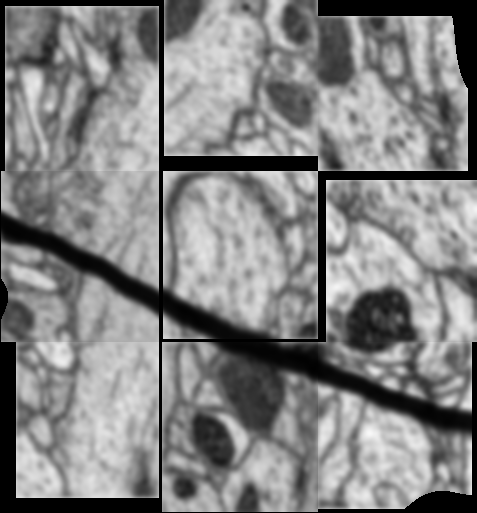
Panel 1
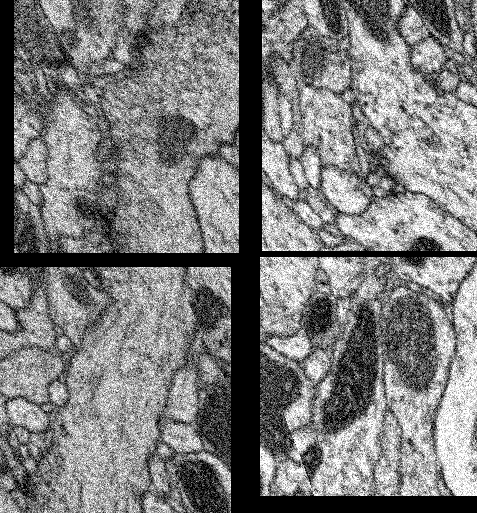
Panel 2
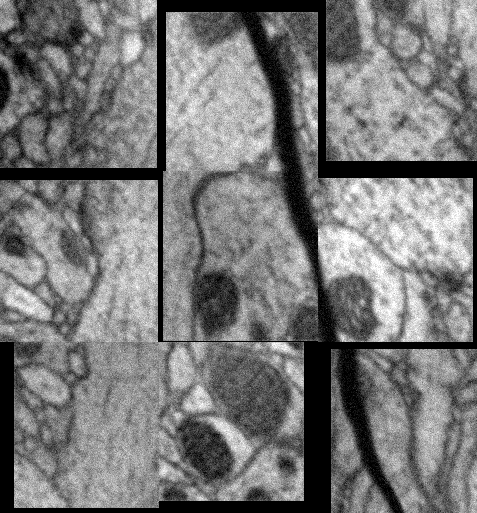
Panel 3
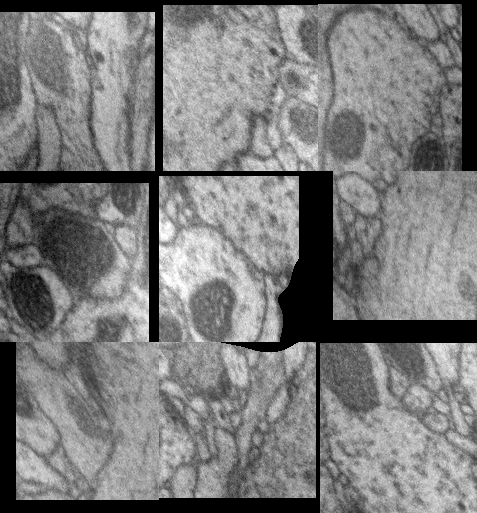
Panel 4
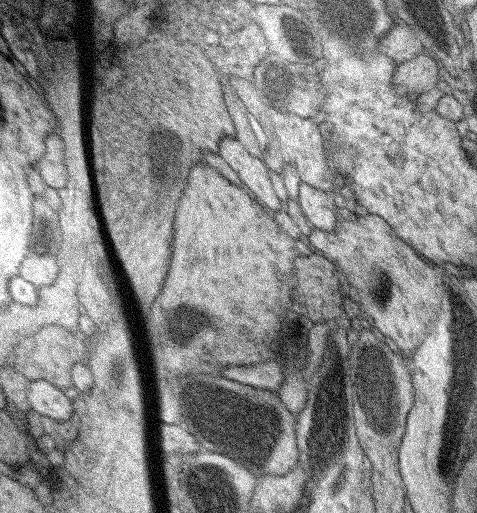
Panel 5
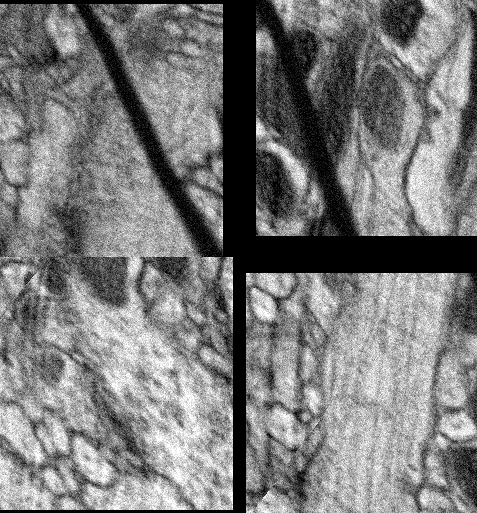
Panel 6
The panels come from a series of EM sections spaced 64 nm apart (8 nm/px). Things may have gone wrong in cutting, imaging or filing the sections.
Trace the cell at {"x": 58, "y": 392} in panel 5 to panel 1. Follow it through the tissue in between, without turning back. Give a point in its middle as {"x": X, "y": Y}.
{"x": 57, "y": 351}

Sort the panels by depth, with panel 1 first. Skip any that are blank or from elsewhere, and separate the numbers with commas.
1, 3, 4, 6, 2, 5

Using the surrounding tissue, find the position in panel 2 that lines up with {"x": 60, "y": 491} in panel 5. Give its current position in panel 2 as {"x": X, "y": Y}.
{"x": 36, "y": 498}

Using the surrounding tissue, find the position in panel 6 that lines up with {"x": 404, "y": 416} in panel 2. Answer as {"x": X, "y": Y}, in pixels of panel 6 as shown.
{"x": 378, "y": 173}

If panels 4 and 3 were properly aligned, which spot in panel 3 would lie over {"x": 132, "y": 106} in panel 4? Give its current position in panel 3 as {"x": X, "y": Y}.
{"x": 462, "y": 445}

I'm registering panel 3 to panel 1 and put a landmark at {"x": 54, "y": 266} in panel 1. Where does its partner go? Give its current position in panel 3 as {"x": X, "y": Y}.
{"x": 51, "y": 288}

